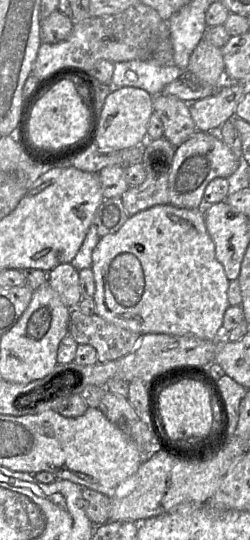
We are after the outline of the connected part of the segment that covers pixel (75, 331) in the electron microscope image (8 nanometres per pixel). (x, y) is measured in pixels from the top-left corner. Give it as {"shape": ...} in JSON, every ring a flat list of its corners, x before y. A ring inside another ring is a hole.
{"shape":[[78,308,69,309,68,335,77,344,95,348,99,363,125,356,139,343,139,333,111,324,97,314,85,315]]}

